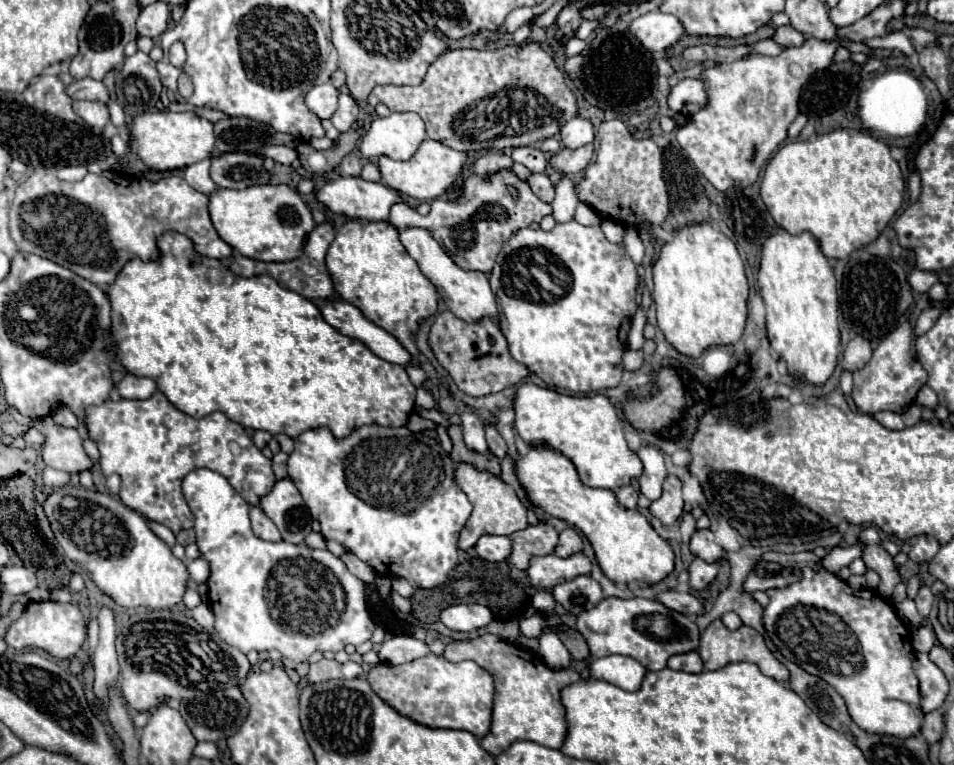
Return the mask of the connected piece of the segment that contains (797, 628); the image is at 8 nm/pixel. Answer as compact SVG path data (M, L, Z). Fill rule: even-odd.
M803 568L803 578L783 590L767 590L771 602L765 608L765 628L785 658L799 664L805 672L829 682L847 702L853 722L867 734L911 738L921 730L923 710L919 706L919 680L913 674L911 634L897 618L893 608L869 590L853 590L827 570Z

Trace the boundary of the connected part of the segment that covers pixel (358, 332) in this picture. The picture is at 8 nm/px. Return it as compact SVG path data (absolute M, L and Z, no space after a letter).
M335 298L323 302L321 312L333 328L341 330L341 334L349 338L361 340L379 358L399 366L407 366L413 360L413 356L405 350L405 346L401 346L401 342L397 342L397 338L393 338L393 334L369 322L353 304Z

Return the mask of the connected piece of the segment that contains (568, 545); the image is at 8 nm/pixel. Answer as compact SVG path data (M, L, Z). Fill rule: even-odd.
M567 528L559 534L559 542L557 542L557 548L555 548L555 554L559 558L569 558L569 556L573 556L581 550L583 550L583 542L581 542L581 536L575 530Z

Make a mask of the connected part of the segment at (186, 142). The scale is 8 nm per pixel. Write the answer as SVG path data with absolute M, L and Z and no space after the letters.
M163 110L163 112L135 116L127 132L127 146L147 168L165 172L205 160L215 146L215 134L213 134L213 124L205 118L199 118L193 112Z

